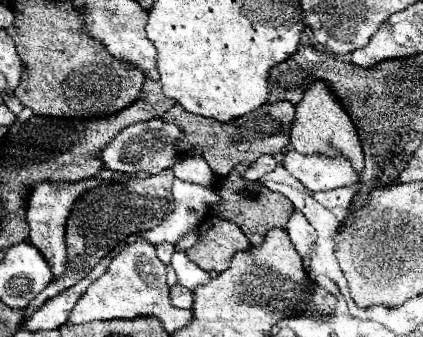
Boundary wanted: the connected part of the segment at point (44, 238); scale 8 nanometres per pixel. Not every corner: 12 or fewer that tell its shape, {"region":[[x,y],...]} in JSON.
{"region":[[102,170],[74,184],[42,182],[28,198],[30,242],[52,280],[66,272],[64,226],[72,204],[102,182],[124,180]]}

